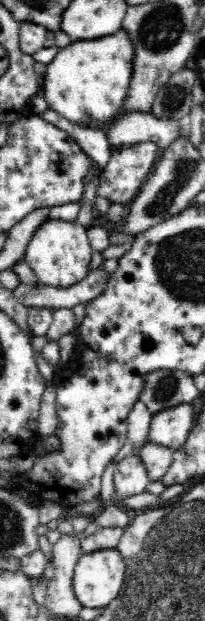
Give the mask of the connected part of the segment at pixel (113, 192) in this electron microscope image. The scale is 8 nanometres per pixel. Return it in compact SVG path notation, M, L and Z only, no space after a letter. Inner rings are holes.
M149 142L114 152L107 167L98 173L97 195L110 200L111 204L129 206L130 202L138 196L140 188L153 171L160 151L161 149L156 144Z

